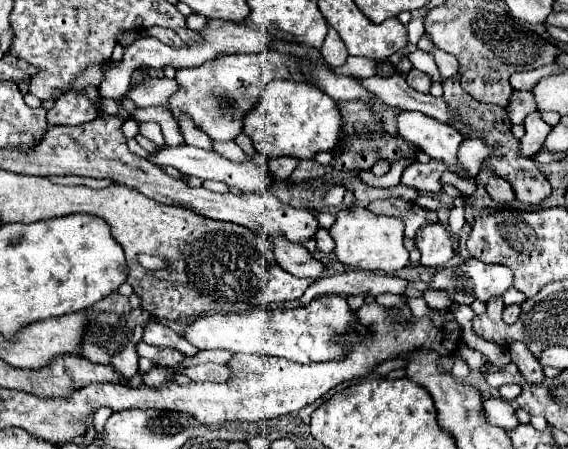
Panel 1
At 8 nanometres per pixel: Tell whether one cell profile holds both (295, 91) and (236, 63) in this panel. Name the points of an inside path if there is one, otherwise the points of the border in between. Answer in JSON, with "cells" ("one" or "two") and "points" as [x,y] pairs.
{"cells":"two","points":[[243,132],[243,124],[247,114],[257,107],[257,104],[261,101],[262,93],[273,80],[306,81]]}

